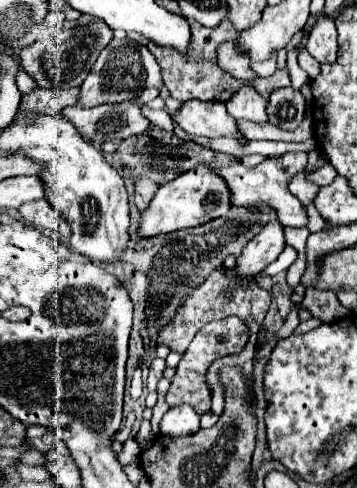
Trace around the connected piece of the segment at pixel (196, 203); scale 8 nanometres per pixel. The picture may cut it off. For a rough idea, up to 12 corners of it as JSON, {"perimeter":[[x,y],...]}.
{"perimeter":[[199,163],[141,211],[153,237],[227,215],[231,189]]}

